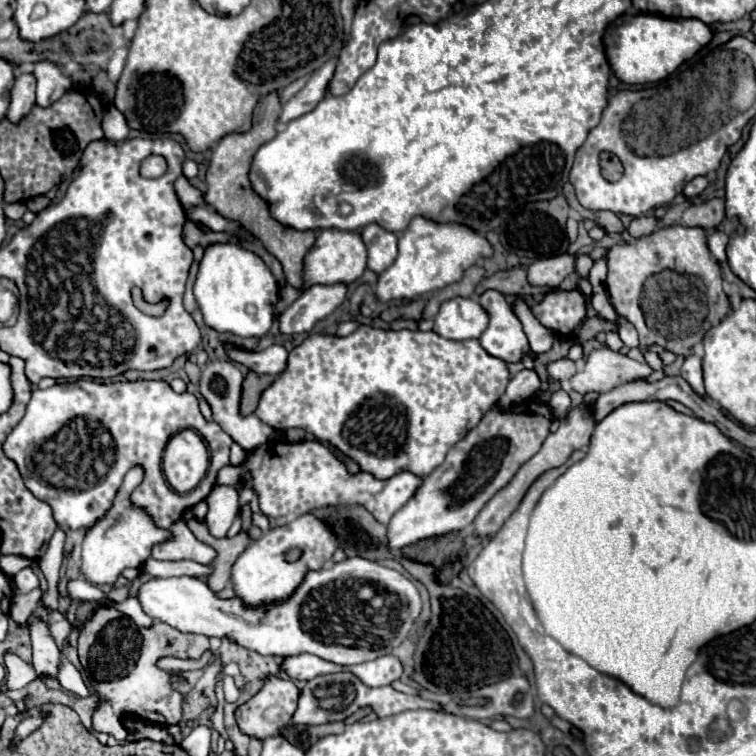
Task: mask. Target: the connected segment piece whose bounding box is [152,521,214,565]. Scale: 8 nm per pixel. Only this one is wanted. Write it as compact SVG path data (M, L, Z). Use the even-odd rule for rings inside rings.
M176 521L172 527L172 539L164 541L154 547L152 557L158 561L182 561L190 559L196 563L210 565L214 561L214 549L210 545L198 541L194 533L190 533L188 525L184 521Z

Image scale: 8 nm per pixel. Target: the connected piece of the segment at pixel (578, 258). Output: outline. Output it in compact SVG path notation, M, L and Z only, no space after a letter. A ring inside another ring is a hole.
M562 253L556 257L540 259L528 267L528 281L530 285L546 285L546 287L558 287L566 275L572 271L578 271L582 277L588 275L592 269L594 259L590 255L572 255Z

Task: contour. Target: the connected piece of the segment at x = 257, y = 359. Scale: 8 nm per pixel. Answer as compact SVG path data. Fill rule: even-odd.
M224 343L226 353L230 355L230 359L246 365L248 369L252 369L254 373L270 373L270 375L278 375L284 371L286 367L286 357L288 351L282 345L270 345L264 351L248 351L244 347L236 347L232 343Z

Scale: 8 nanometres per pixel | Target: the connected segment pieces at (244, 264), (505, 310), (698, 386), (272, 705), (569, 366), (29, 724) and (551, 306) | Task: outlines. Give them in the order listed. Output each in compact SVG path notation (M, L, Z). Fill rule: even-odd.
M228 241L206 247L196 275L194 295L208 327L240 337L262 337L270 331L274 321L272 305L278 299L278 285L272 271L258 255Z
M494 289L476 297L478 303L490 313L490 325L480 335L480 345L494 357L510 361L520 361L524 353L532 353L528 339L522 331L518 317L512 313L506 297Z
M688 355L684 365L682 365L682 377L690 383L690 387L698 393L704 395L704 381L702 381L702 359L696 355Z
M268 675L264 679L262 689L250 701L246 701L244 705L240 705L236 709L234 717L236 717L236 723L238 723L240 731L244 735L260 739L260 741L276 735L282 727L286 727L290 723L290 719L292 719L292 715L296 711L298 695L300 695L300 689L290 679L280 679L276 675Z
M562 359L560 363L562 363L562 365L558 365L558 363L556 363L556 365L548 365L550 377L556 379L556 381L566 381L566 379L574 377L574 373L576 373L576 363L570 361L570 359Z
M28 717L28 719L20 721L20 725L16 729L16 741L24 739L26 735L30 735L36 727L40 727L40 723L42 723L42 717Z
M552 289L532 307L532 313L554 335L570 337L586 319L586 301L588 295L580 289Z

